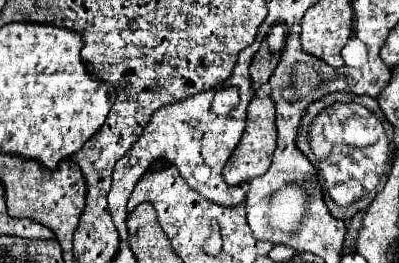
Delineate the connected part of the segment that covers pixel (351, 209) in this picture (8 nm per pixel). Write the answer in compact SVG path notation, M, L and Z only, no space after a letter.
M366 194L358 202L352 202L350 206L338 206L332 198L326 198L326 206L328 206L328 210L330 210L330 214L334 218L338 218L338 220L350 220L356 212L364 210L372 202L372 198L374 198L374 194Z

